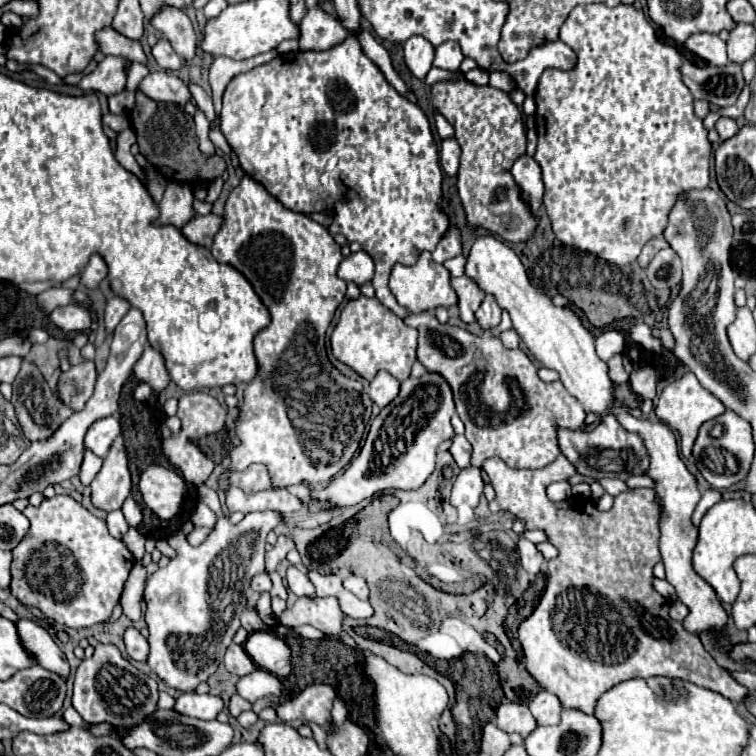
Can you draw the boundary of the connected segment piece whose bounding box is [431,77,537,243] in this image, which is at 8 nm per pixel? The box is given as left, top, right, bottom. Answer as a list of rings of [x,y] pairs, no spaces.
[[[465,77],[439,81],[431,89],[431,101],[453,127],[461,147],[461,167],[457,175],[459,197],[471,231],[477,227],[497,233],[505,241],[527,241],[535,231],[535,217],[529,213],[521,193],[513,181],[511,167],[525,153],[525,125],[519,107],[509,95],[491,85],[473,85]]]

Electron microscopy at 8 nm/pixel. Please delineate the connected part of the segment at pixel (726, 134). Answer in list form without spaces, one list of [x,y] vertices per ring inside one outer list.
[[[721,117],[721,119],[717,121],[715,129],[717,129],[717,133],[719,133],[719,139],[721,139],[721,141],[731,139],[731,137],[733,137],[733,135],[737,135],[737,131],[739,131],[737,123],[735,123],[733,119],[727,119],[727,117]]]

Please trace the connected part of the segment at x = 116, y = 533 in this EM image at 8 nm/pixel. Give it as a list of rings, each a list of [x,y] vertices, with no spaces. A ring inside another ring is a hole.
[[[121,511],[107,515],[107,527],[109,527],[109,533],[115,539],[121,539],[127,533],[127,529],[129,529],[129,525],[127,525],[127,521],[125,521],[125,517],[123,517]]]

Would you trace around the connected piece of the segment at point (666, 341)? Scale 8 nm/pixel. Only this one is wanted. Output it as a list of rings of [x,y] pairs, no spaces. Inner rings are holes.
[[[653,327],[652,334],[655,339],[659,339],[659,341],[661,341],[661,345],[663,345],[663,347],[667,347],[667,349],[673,349],[673,343],[675,343],[675,339],[673,339],[673,333],[671,333],[667,327],[665,327],[665,329]]]

